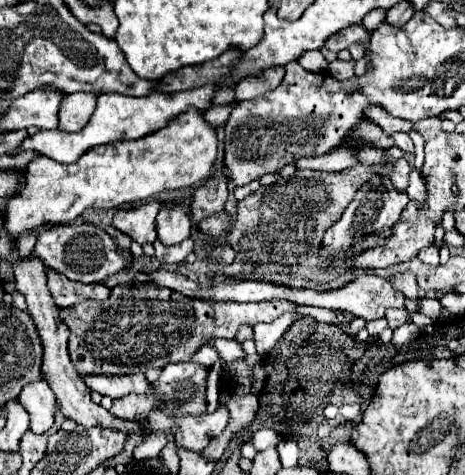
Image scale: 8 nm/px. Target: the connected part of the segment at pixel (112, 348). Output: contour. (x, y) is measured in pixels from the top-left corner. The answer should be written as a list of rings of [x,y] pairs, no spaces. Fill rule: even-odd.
[[[122,285],[114,287],[108,301],[98,303],[92,299],[80,301],[74,307],[60,309],[60,319],[70,329],[70,341],[68,341],[68,353],[72,357],[72,363],[78,373],[108,373],[108,375],[130,375],[130,373],[144,373],[150,367],[166,367],[168,363],[188,361],[202,345],[210,343],[212,339],[236,339],[240,325],[254,327],[256,323],[270,323],[278,319],[282,313],[294,313],[296,303],[274,299],[274,301],[262,301],[252,303],[215,302],[202,301],[202,299],[190,299],[176,291],[162,289],[162,287],[150,287],[150,285]]]

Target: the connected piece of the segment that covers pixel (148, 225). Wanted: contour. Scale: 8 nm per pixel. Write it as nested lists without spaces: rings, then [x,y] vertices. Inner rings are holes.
[[[152,201],[146,205],[140,205],[136,209],[120,209],[114,215],[114,227],[126,235],[130,235],[136,243],[146,245],[146,243],[154,243],[156,241],[156,213],[160,211],[160,203]],[[146,209],[152,209],[152,215],[146,213]]]

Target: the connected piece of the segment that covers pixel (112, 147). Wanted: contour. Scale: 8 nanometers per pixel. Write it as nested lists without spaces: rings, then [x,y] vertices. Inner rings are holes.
[[[188,109],[164,129],[138,141],[116,141],[100,145],[82,155],[72,165],[38,157],[26,167],[26,183],[18,197],[8,199],[4,227],[10,239],[38,231],[40,225],[66,225],[86,209],[108,211],[122,203],[146,201],[160,191],[188,189],[208,179],[216,161],[216,129],[212,129],[198,109]]]

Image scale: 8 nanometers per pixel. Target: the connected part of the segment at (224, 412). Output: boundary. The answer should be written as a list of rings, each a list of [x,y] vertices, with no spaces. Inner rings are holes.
[[[218,407],[214,413],[198,417],[168,417],[160,409],[150,413],[152,429],[174,429],[176,447],[202,453],[212,437],[218,437],[226,428],[230,413],[226,407]]]

